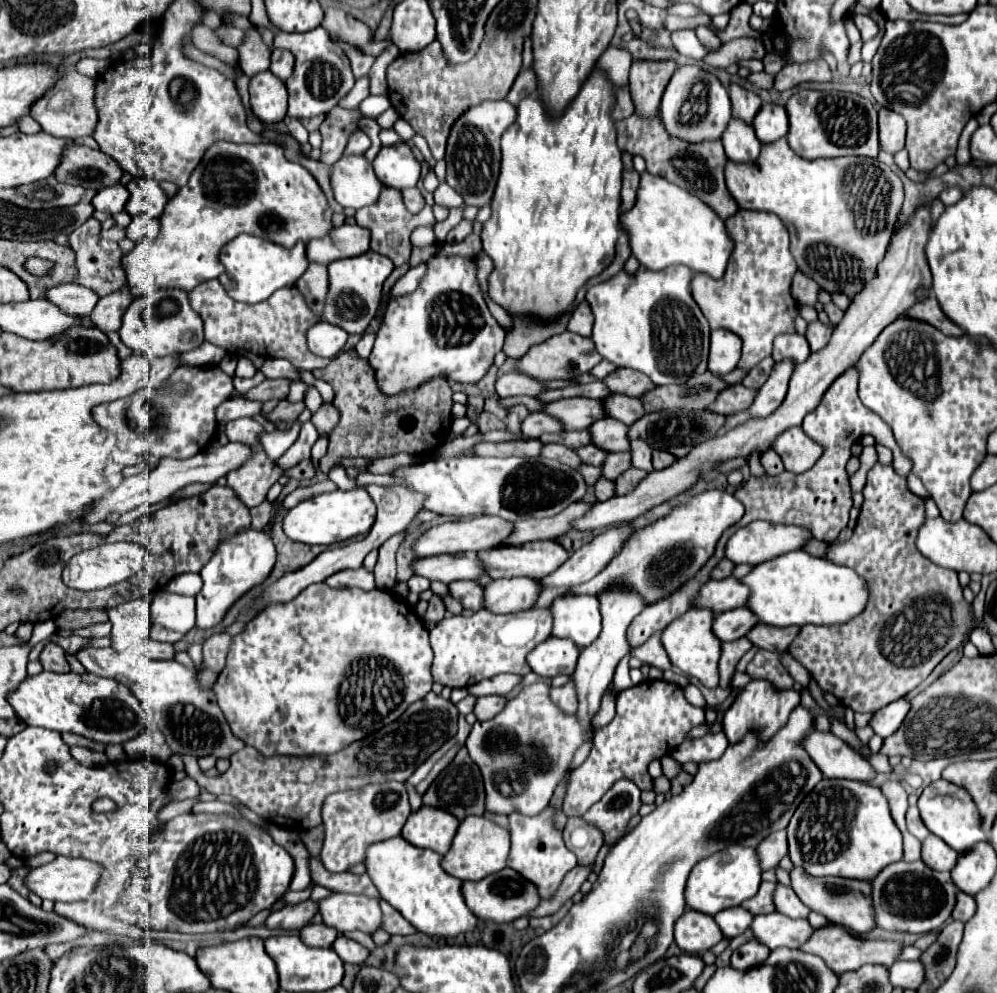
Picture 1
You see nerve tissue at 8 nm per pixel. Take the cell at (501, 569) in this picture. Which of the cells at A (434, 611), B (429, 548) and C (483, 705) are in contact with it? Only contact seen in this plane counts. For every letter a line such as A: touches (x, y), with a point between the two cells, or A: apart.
A: apart
B: touches (490, 548)
C: apart

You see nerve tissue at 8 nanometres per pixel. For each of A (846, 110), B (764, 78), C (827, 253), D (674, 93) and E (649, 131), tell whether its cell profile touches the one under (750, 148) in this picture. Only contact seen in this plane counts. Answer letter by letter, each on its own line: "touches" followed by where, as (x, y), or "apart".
A: apart
B: apart
C: touches (748, 161)
D: touches (725, 128)
E: touches (724, 149)

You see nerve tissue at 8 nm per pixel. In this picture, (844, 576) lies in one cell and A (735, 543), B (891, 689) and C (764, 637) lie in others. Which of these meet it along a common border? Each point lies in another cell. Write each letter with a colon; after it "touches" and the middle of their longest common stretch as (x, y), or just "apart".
A: touches (778, 556)
B: touches (867, 602)
C: touches (780, 626)

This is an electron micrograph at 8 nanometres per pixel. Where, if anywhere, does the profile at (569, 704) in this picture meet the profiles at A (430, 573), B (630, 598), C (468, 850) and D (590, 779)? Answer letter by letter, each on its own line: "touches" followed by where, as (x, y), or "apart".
A: apart
B: touches (575, 694)
C: apart
D: apart

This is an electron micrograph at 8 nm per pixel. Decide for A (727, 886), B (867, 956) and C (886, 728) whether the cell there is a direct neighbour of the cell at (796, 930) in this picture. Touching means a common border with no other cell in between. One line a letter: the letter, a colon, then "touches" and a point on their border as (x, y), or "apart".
A: apart
B: touches (809, 938)
C: apart

